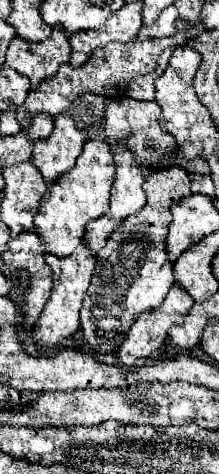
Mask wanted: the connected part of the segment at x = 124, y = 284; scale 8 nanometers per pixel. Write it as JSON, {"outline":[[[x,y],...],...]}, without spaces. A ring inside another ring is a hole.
{"outline":[[[181,166],[157,170],[145,180],[143,190],[147,194],[147,204],[137,214],[125,218],[97,252],[95,274],[81,308],[83,336],[89,346],[99,352],[117,350],[131,322],[141,312],[157,308],[175,282],[173,262],[167,252],[167,232],[171,224],[169,206],[191,194],[187,170]]]}

